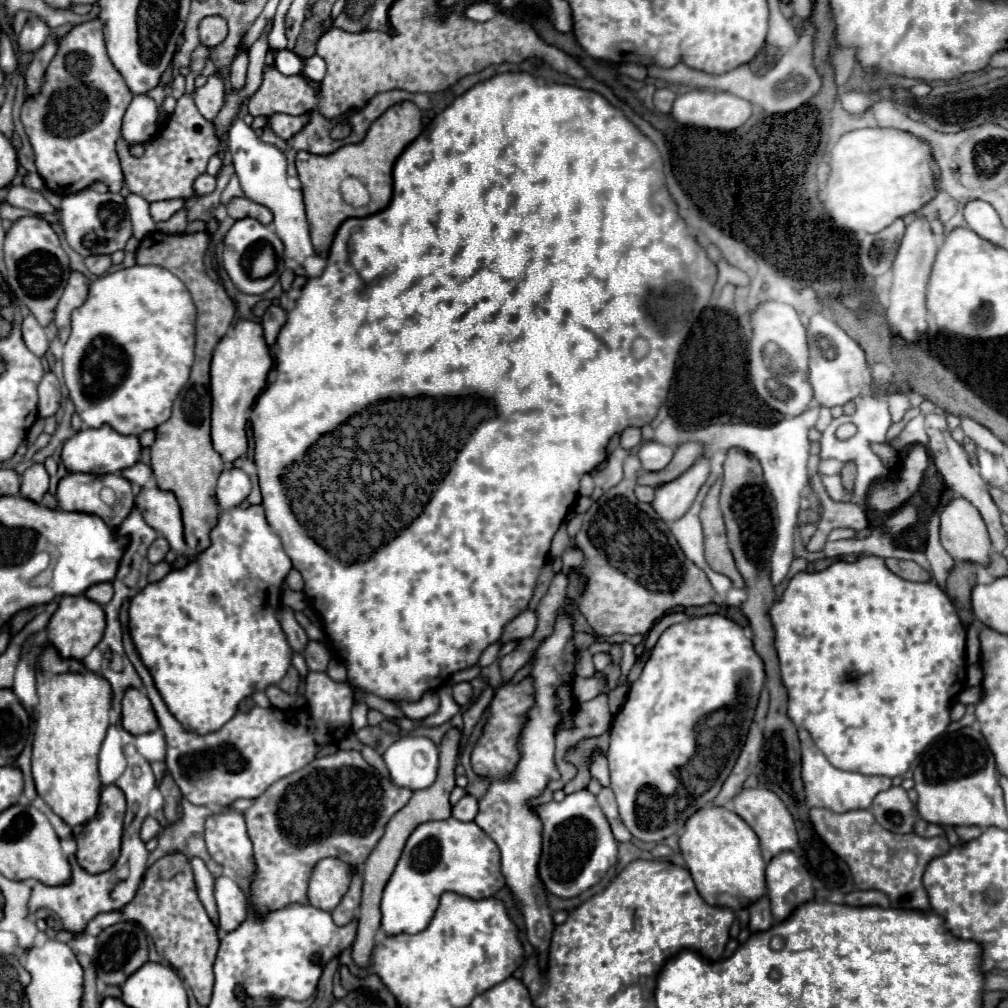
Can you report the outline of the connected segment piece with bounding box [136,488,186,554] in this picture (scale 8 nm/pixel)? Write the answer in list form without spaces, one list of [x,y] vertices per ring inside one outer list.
[[[142,488],[140,496],[136,498],[136,508],[142,512],[146,524],[168,540],[170,548],[176,554],[186,552],[180,506],[176,502],[176,496],[172,496],[172,492],[164,492],[160,488],[152,490]]]

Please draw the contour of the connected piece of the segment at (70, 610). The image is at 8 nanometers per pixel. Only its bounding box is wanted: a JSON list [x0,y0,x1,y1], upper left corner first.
[48,596,104,660]

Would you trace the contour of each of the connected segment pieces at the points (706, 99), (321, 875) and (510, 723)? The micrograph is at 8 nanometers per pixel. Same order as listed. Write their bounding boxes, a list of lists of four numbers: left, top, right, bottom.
[[670,90,752,132],[308,858,354,912],[472,678,534,778]]

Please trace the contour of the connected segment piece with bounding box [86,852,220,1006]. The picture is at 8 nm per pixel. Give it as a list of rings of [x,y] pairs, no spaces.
[[[172,852],[156,860],[146,872],[140,882],[140,888],[132,902],[128,902],[120,910],[104,912],[88,922],[86,932],[92,936],[98,936],[104,928],[120,922],[130,920],[138,922],[154,940],[154,946],[158,954],[174,968],[178,974],[182,974],[182,980],[190,986],[196,1002],[200,1006],[208,1006],[212,998],[212,986],[214,986],[214,958],[218,952],[218,928],[210,920],[206,908],[202,906],[196,884],[192,876],[192,868],[188,858],[182,852]]]

